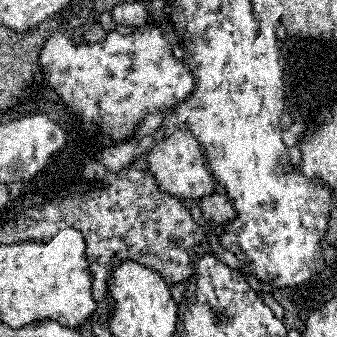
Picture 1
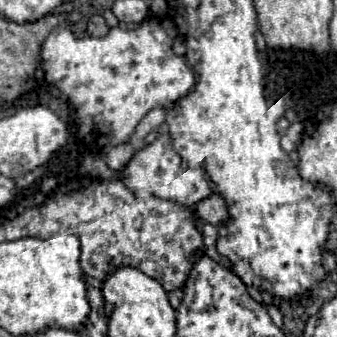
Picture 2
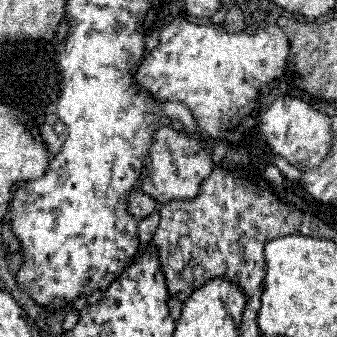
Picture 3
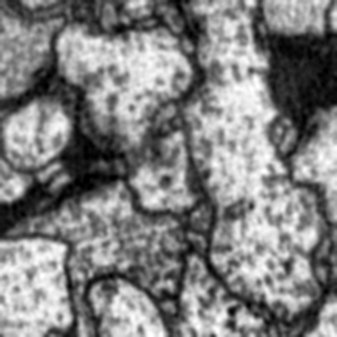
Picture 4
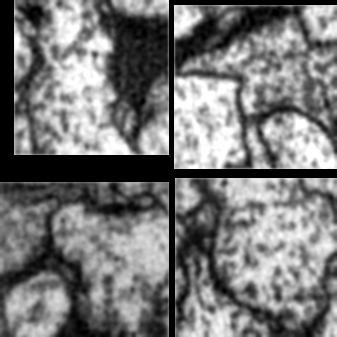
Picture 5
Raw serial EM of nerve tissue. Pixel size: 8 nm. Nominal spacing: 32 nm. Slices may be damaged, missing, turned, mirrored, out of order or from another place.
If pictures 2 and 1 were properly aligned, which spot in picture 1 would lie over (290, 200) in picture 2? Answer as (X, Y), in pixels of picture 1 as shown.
(292, 196)

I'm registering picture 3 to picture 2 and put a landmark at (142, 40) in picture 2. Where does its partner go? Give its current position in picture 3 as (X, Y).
(188, 34)

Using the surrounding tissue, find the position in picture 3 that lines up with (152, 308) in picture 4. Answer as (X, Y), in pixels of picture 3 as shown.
(188, 311)

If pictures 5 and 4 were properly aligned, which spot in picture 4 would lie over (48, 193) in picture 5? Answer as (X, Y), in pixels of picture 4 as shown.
(53, 12)

